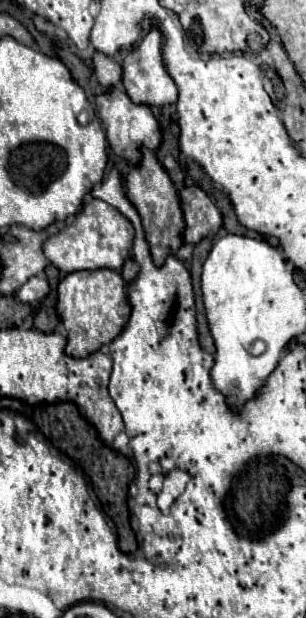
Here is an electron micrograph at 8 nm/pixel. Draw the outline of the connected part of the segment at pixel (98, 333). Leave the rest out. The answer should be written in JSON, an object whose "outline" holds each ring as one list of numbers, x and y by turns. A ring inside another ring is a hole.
{"outline":[[116,270,72,272,58,284,56,312,68,332,64,352,72,358,86,358,108,346,124,328,130,316,130,306,124,294,124,280]]}

